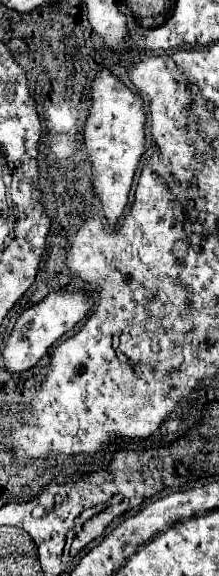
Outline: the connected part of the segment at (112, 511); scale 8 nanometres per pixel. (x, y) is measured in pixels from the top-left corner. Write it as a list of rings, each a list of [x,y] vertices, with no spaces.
[[[122,500],[119,504],[109,506],[99,514],[95,514],[93,518],[89,518],[83,524],[83,530],[79,534],[75,534],[75,538],[71,542],[71,550],[69,550],[71,558],[75,558],[81,552],[81,548],[85,548],[89,542],[102,536],[108,525],[126,511],[128,511],[127,502]]]

